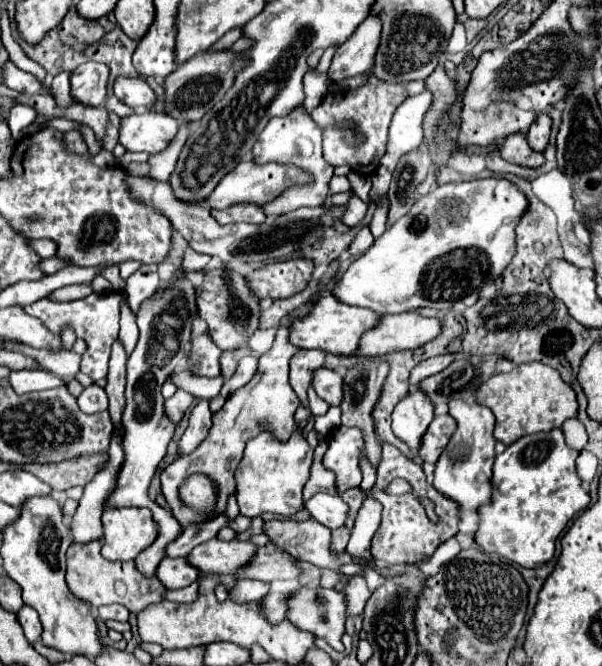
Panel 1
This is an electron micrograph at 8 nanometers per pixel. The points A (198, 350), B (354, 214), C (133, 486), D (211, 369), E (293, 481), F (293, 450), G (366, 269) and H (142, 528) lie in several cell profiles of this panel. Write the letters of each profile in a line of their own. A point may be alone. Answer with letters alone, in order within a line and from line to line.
A D
B
C
E F
G
H

